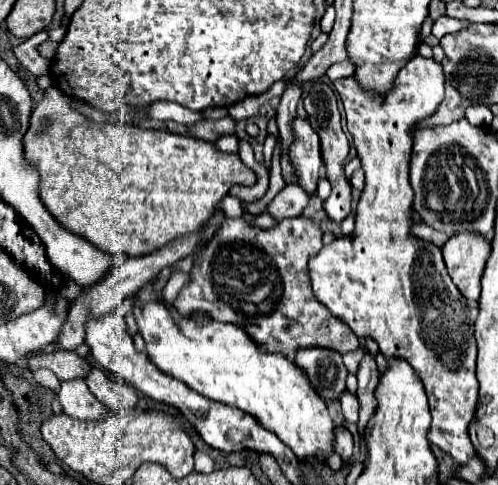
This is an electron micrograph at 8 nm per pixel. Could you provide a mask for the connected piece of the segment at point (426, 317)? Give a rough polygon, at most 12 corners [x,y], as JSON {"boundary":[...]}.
{"boundary":[[411,58],[385,96],[335,80],[367,182],[309,258],[317,300],[417,370],[455,462],[477,308],[411,234],[409,128],[443,100]]}

